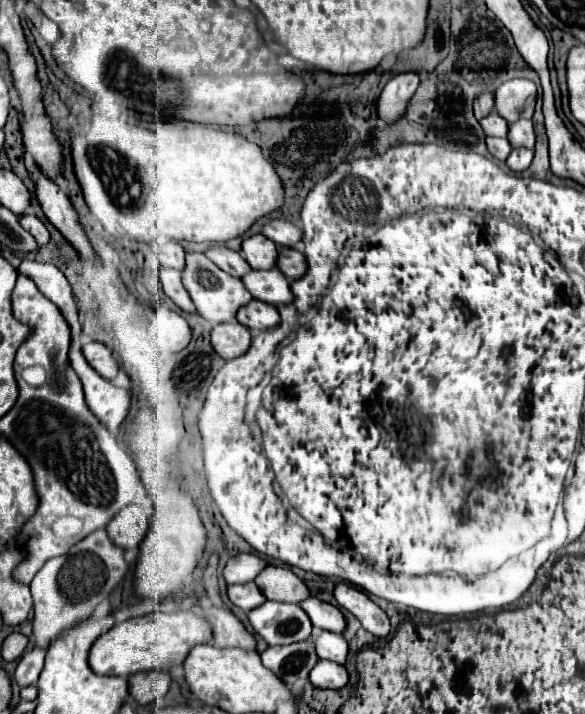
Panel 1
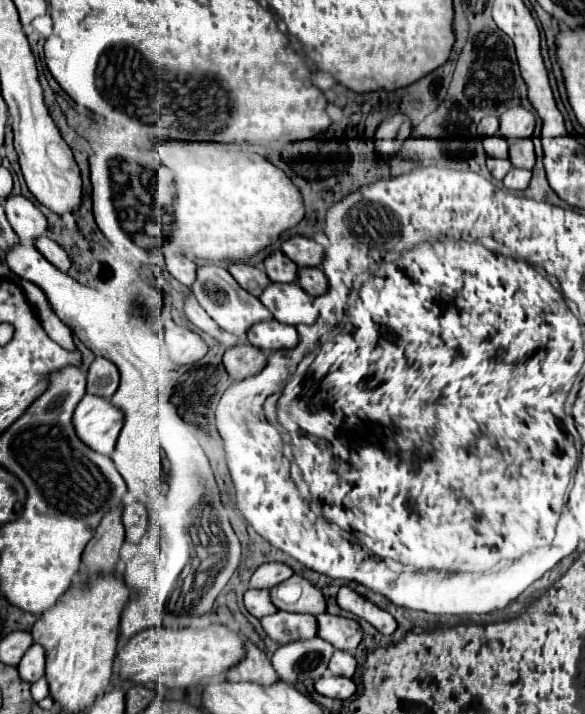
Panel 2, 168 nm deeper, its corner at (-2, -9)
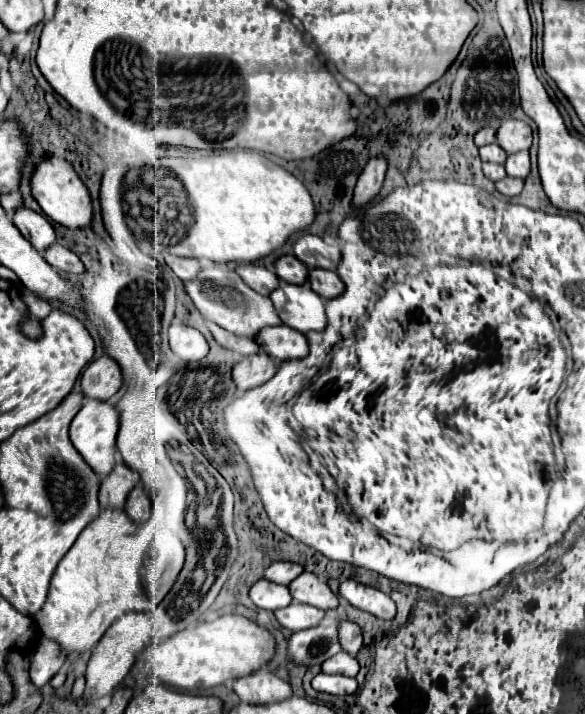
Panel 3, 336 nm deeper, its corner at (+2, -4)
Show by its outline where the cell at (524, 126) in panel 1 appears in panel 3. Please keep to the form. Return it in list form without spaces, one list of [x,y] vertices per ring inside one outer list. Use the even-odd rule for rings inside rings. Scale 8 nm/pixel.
[[[516,152],[516,154],[510,154],[508,160],[506,160],[506,172],[508,176],[512,178],[526,178],[530,174],[530,156],[528,152]]]

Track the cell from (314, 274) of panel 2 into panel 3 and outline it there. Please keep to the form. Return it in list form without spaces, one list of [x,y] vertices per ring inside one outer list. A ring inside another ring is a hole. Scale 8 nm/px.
[[[320,268],[310,270],[308,282],[310,282],[312,290],[316,294],[320,294],[322,298],[336,298],[336,296],[340,296],[344,292],[344,282],[332,270],[320,270]]]

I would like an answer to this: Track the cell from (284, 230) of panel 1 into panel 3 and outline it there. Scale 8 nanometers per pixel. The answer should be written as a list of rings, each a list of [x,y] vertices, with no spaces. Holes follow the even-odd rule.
[[[312,234],[296,240],[294,256],[300,258],[308,268],[324,268],[324,270],[336,270],[342,258],[338,246],[330,246],[322,238]]]

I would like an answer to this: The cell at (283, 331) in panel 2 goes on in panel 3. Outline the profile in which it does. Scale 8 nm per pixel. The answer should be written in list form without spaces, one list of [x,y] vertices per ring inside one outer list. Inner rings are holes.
[[[274,326],[274,328],[264,328],[258,336],[256,342],[262,346],[262,350],[278,358],[278,362],[286,360],[296,360],[296,358],[306,358],[308,356],[308,340],[304,334],[290,330],[290,326]]]

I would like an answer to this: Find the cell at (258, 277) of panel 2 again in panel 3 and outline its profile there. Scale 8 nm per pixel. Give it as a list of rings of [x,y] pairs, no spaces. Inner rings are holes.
[[[240,264],[236,268],[236,272],[252,290],[256,290],[258,294],[264,294],[264,296],[270,296],[270,292],[280,286],[280,278],[274,272],[266,270],[264,266],[258,266],[258,264]]]

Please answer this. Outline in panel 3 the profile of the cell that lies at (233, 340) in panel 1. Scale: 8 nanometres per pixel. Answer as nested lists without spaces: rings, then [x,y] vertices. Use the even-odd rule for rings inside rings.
[[[262,352],[256,356],[242,358],[232,370],[232,380],[236,382],[238,392],[244,394],[244,390],[252,390],[268,382],[276,374],[276,370],[278,370],[276,362],[266,352]]]

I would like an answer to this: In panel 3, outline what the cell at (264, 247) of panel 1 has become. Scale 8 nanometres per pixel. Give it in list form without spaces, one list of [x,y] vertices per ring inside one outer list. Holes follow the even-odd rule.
[[[282,256],[276,262],[276,274],[288,284],[306,284],[308,268],[296,256]]]

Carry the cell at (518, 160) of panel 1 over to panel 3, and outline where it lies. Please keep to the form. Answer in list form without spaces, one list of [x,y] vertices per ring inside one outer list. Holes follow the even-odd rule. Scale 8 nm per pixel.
[[[510,176],[496,182],[496,190],[504,196],[518,196],[522,192],[522,186],[524,186],[524,182],[520,178],[510,178]]]

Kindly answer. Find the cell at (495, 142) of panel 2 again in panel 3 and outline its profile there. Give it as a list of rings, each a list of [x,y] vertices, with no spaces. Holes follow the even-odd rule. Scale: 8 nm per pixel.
[[[488,144],[488,146],[482,146],[480,148],[480,158],[484,162],[496,162],[496,164],[504,164],[508,154],[498,146],[498,144]]]

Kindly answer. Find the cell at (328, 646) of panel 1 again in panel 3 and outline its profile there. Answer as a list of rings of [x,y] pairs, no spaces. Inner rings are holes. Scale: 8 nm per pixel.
[[[338,652],[336,656],[328,658],[322,664],[322,672],[324,674],[342,674],[342,676],[356,676],[360,670],[358,660],[346,652]]]

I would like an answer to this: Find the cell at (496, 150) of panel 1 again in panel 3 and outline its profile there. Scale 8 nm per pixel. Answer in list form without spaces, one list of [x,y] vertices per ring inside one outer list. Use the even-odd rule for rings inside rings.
[[[486,162],[484,164],[484,174],[492,182],[498,182],[500,178],[506,178],[506,170],[504,170],[502,164],[490,164],[490,162]]]

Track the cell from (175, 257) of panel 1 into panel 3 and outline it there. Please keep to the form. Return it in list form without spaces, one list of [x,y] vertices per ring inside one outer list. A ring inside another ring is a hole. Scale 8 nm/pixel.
[[[168,254],[164,260],[166,260],[168,268],[170,268],[182,282],[196,278],[196,274],[200,272],[200,262],[194,260],[194,258],[180,258],[180,256],[170,256],[170,254]]]

